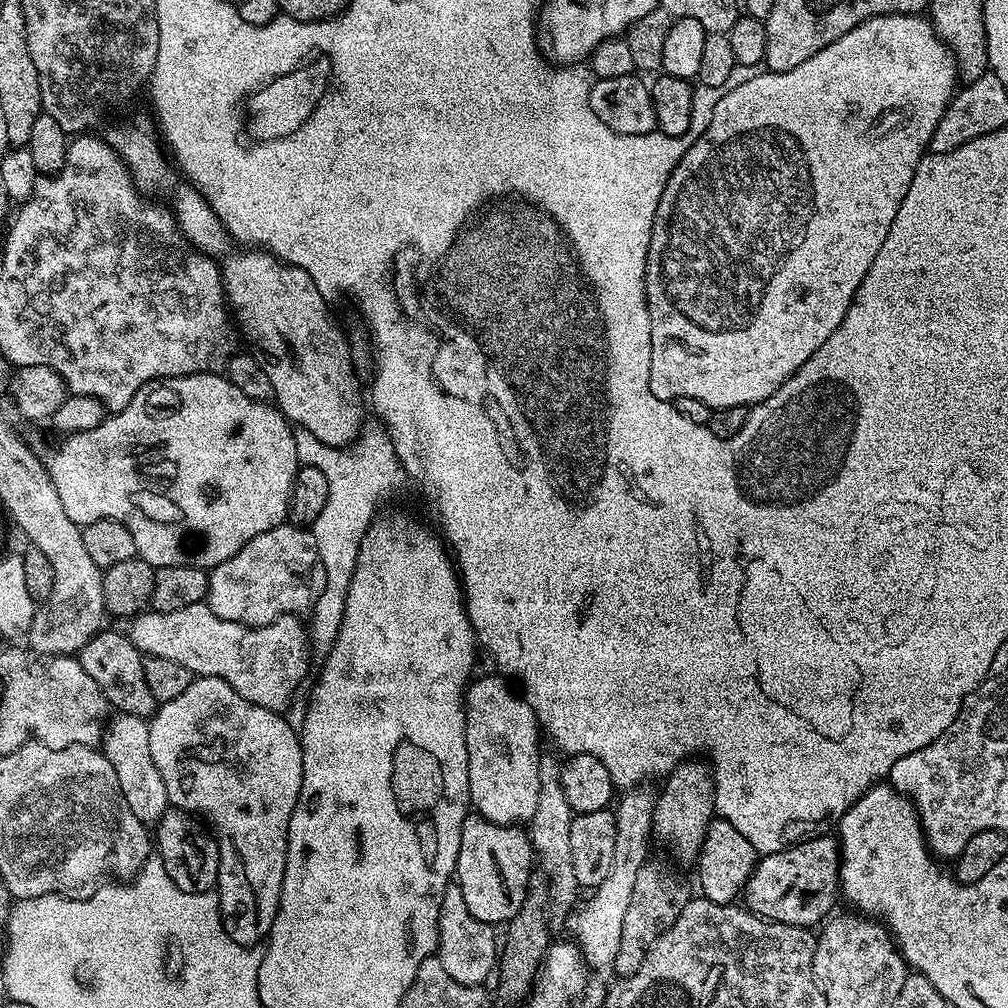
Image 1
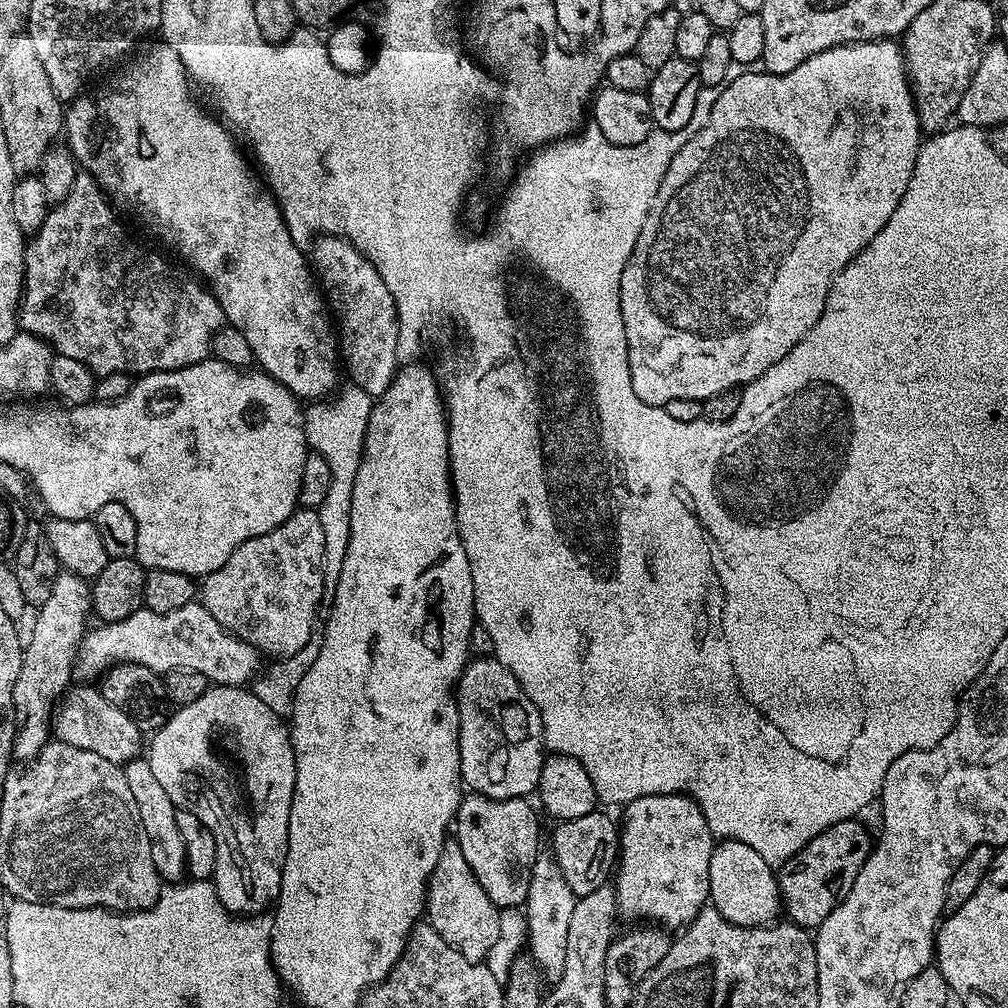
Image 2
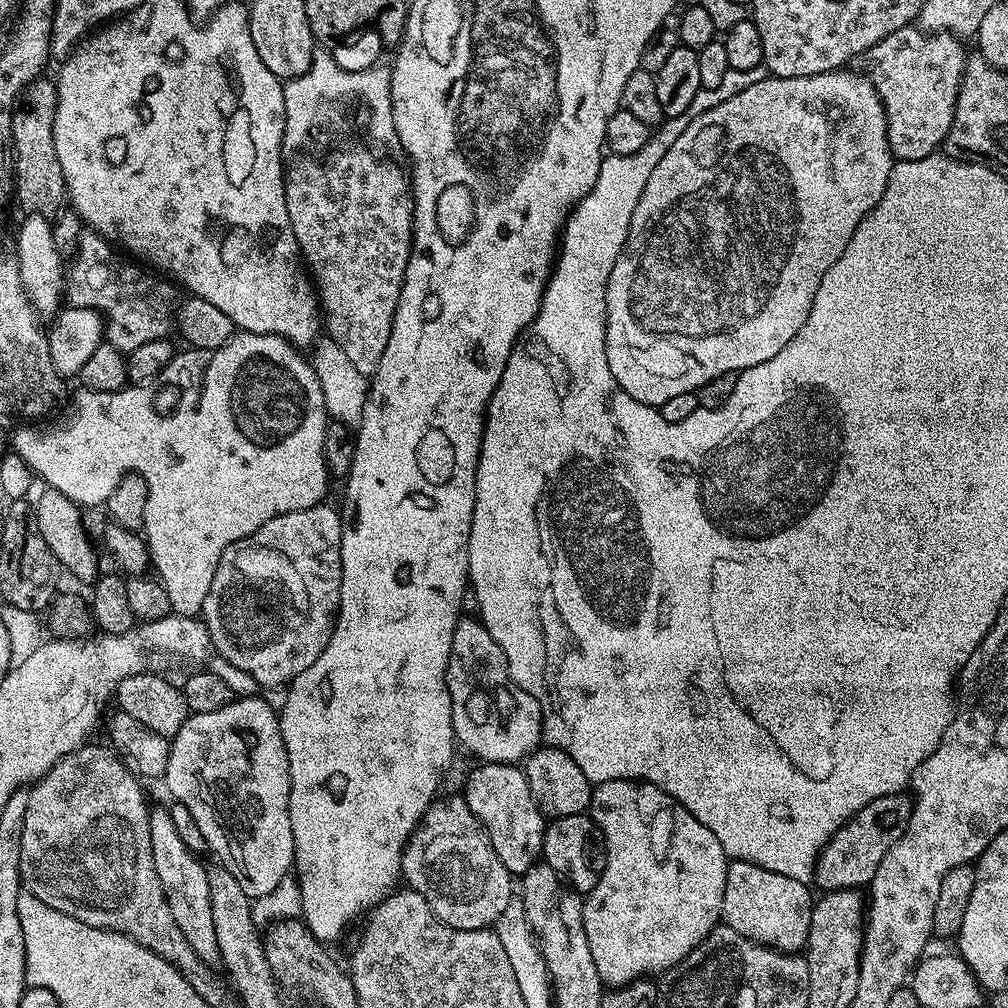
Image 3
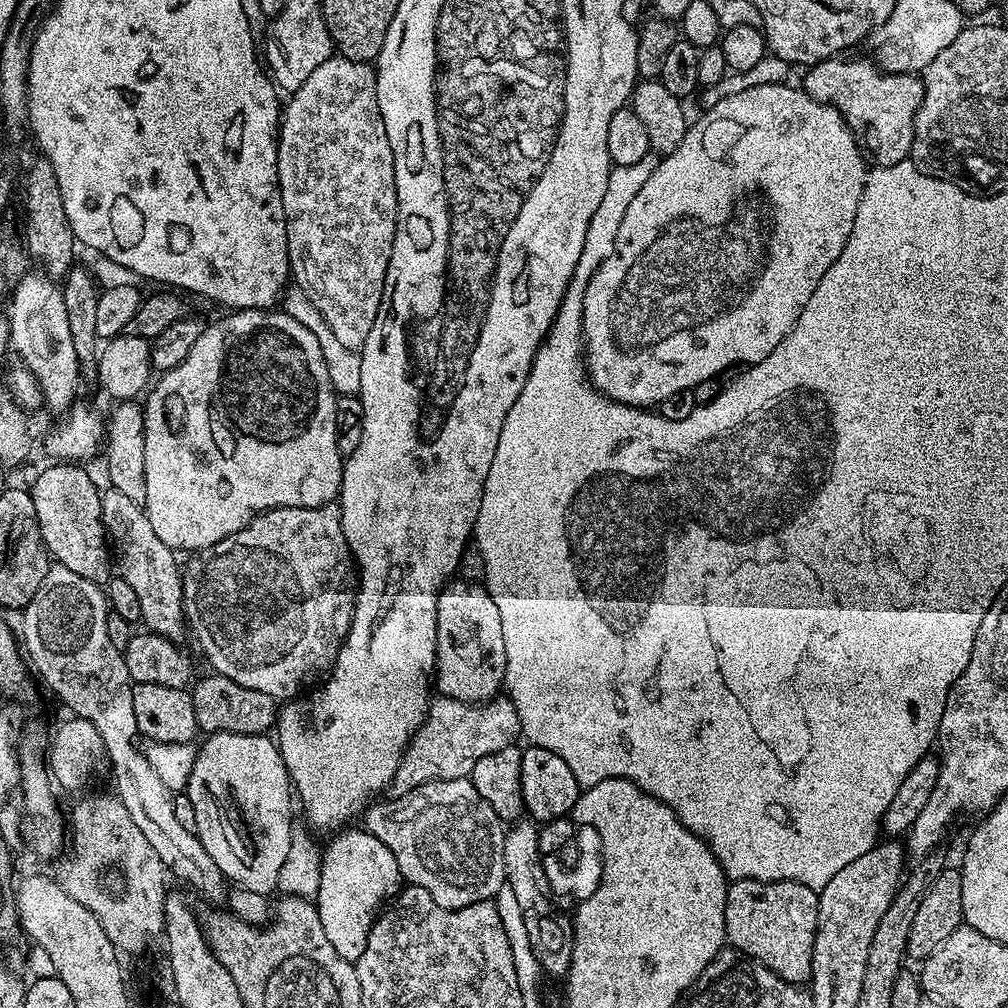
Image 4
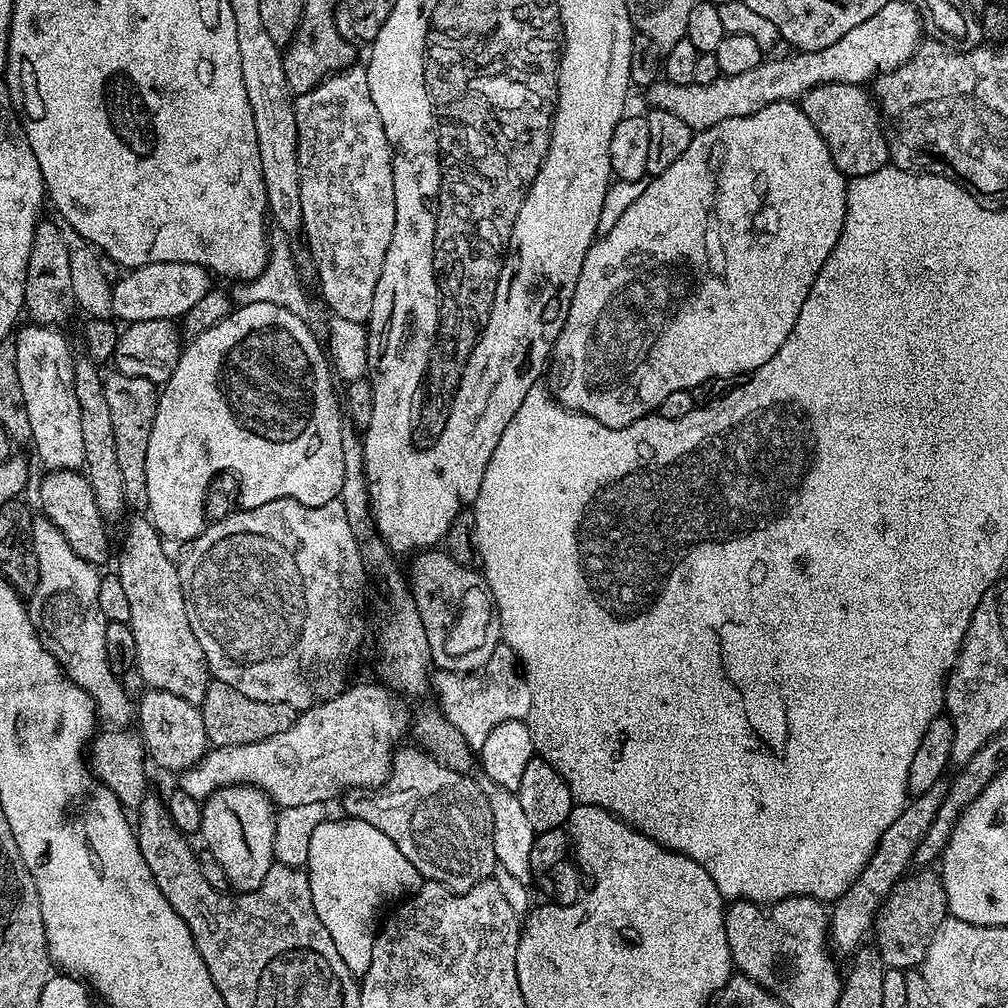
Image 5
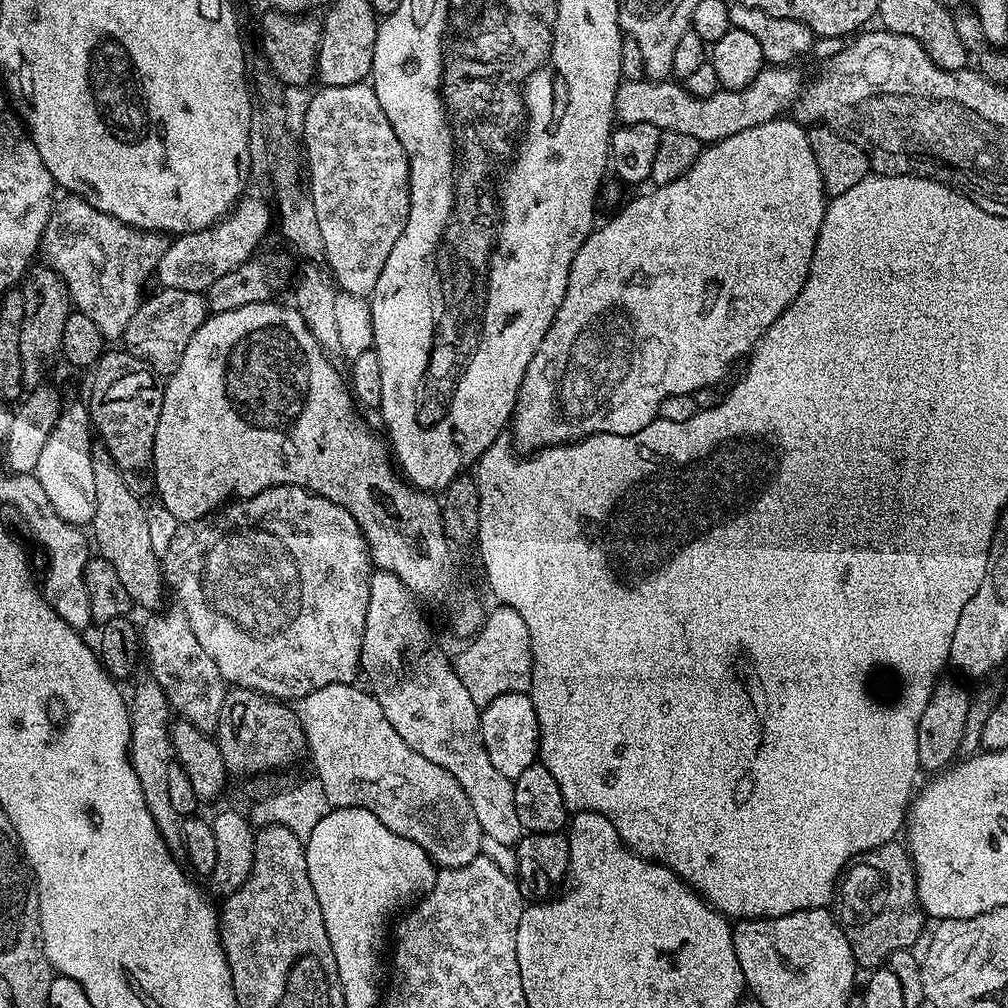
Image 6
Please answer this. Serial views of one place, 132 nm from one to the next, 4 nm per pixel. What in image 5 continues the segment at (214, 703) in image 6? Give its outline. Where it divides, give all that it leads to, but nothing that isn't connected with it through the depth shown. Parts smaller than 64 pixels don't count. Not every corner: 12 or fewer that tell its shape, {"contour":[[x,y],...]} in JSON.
{"contour":[[147,517],[116,575],[149,689],[199,706],[212,681],[175,561]]}

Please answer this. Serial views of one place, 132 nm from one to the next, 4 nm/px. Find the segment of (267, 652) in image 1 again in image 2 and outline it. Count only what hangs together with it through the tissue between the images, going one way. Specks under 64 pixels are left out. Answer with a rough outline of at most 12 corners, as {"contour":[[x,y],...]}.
{"contour":[[200,602],[84,633],[79,675],[113,664],[244,686],[261,653]]}

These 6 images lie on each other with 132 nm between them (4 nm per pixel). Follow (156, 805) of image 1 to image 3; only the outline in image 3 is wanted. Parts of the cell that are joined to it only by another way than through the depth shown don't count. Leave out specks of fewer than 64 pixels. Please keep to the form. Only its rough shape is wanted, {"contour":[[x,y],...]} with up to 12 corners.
{"contour":[[167,807],[148,813],[150,854],[190,950],[219,965],[209,869]]}

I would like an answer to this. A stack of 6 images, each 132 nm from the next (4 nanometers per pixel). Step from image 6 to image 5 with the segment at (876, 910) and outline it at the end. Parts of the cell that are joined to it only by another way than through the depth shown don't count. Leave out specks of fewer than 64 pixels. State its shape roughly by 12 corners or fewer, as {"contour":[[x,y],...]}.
{"contour":[[905,875],[874,921],[890,968],[923,965],[948,916],[939,875]]}

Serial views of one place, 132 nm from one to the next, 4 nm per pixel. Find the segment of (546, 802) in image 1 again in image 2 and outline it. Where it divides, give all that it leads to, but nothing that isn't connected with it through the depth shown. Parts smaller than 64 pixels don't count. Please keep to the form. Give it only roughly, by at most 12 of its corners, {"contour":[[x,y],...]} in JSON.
{"contour":[[551,854],[537,856],[528,899],[527,949],[541,977],[566,970],[578,897]]}

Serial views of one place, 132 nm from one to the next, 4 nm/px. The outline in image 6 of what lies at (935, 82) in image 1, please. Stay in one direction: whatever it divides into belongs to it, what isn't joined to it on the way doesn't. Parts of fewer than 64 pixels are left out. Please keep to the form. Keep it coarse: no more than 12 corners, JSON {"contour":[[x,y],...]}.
{"contour":[[777,118],[593,227],[518,390],[535,454],[719,385],[808,277]]}

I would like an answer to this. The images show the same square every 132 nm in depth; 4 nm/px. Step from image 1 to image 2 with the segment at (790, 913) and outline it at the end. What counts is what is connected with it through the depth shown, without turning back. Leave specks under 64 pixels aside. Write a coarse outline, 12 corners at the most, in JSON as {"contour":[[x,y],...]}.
{"contour":[[859,819],[779,865],[787,919],[815,930],[872,853]]}

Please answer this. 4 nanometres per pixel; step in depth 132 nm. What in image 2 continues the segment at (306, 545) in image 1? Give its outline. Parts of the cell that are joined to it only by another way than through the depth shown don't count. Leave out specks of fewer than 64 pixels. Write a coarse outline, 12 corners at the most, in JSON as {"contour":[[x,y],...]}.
{"contour":[[300,508],[203,577],[202,603],[265,657],[313,638],[320,513]]}

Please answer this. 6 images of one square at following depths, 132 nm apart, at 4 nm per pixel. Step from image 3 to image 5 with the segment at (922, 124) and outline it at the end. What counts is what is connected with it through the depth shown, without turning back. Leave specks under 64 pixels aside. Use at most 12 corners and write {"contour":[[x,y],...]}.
{"contour":[[858,84],[802,98],[846,178],[890,160],[880,116]]}

